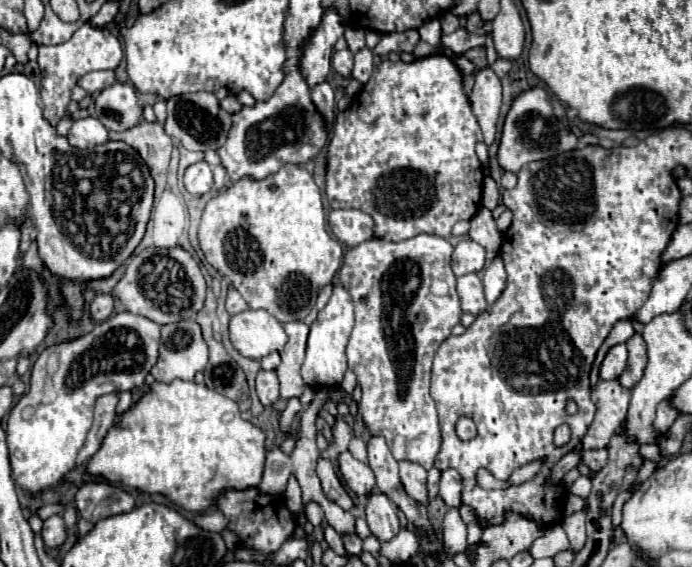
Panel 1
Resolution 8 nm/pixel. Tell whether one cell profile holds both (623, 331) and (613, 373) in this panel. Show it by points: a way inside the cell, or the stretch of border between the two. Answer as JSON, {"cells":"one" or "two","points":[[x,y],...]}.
{"cells":"two","points":[[600,380],[599,370],[600,366],[602,365],[602,362],[604,361],[605,355],[614,346],[617,346],[621,343],[626,344]]}

